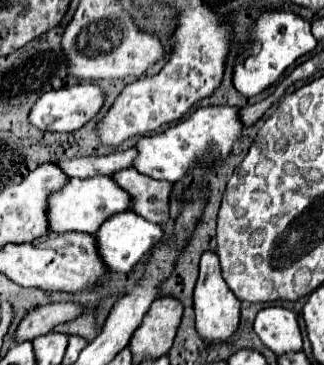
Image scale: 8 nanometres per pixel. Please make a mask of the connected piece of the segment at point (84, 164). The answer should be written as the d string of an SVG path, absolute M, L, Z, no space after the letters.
M128 148L124 152L114 152L106 156L82 156L82 158L58 158L52 160L66 176L78 176L78 178L90 178L90 176L110 176L110 172L118 172L126 166L132 166L136 152L134 148Z

